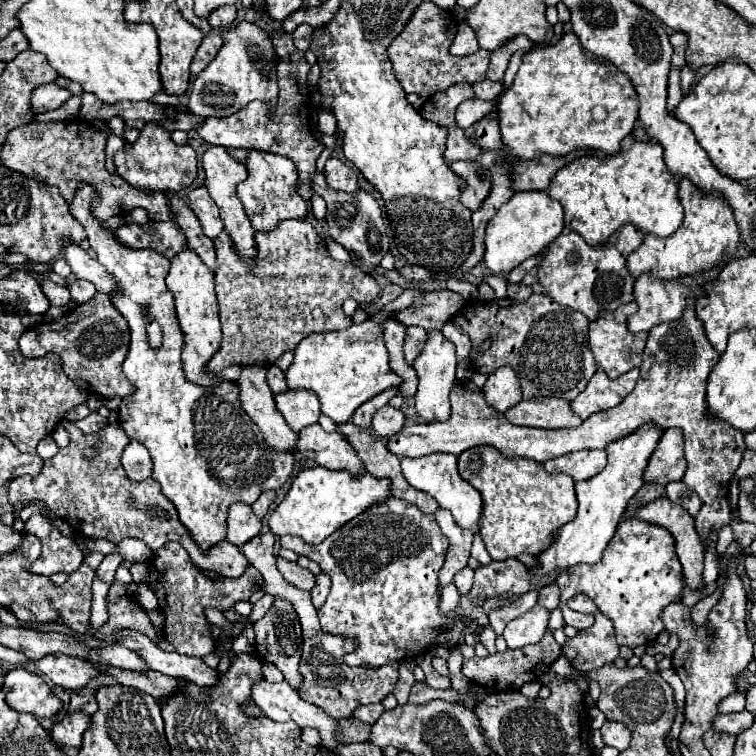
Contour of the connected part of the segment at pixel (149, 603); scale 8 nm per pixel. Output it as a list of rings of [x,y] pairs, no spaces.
[[[139,585],[137,593],[139,593],[139,603],[141,603],[147,611],[157,609],[157,597],[155,597],[153,591],[149,589],[149,585]]]

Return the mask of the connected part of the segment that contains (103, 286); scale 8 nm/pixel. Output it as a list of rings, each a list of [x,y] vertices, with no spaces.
[[[69,243],[63,249],[63,255],[71,267],[71,271],[77,275],[77,279],[87,279],[95,285],[97,291],[109,295],[109,291],[117,291],[117,283],[113,283],[113,277],[105,271],[105,267],[91,259],[87,251],[83,251],[79,245]]]

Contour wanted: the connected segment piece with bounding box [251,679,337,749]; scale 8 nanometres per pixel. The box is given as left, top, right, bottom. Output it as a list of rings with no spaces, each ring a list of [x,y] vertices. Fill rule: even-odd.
[[[261,679],[261,683],[253,685],[251,691],[253,703],[273,721],[295,721],[301,729],[313,727],[321,733],[323,747],[331,749],[337,745],[335,733],[337,733],[337,721],[329,719],[325,711],[319,707],[303,701],[289,683],[269,683]]]

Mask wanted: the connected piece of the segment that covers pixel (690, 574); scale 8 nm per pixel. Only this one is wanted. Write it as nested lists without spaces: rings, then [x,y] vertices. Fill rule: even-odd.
[[[667,497],[657,499],[641,509],[637,509],[637,519],[665,527],[675,539],[675,551],[683,565],[683,575],[687,587],[701,591],[701,571],[703,571],[703,543],[695,531],[693,517],[677,503]]]

